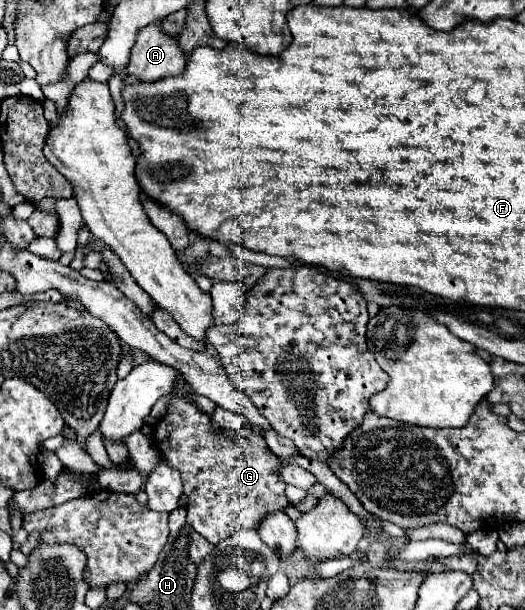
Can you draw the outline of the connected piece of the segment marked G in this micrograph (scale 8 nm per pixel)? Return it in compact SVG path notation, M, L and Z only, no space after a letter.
M185 398L171 400L167 416L155 428L153 442L163 458L181 472L183 492L189 500L187 522L211 544L229 538L241 526L257 528L267 512L273 512L275 508L285 510L289 506L289 500L283 494L283 480L277 478L283 464L269 452L265 440L259 434L253 434L253 440L249 440L251 456L247 456L241 440L227 440L225 436L215 434L211 418Z

